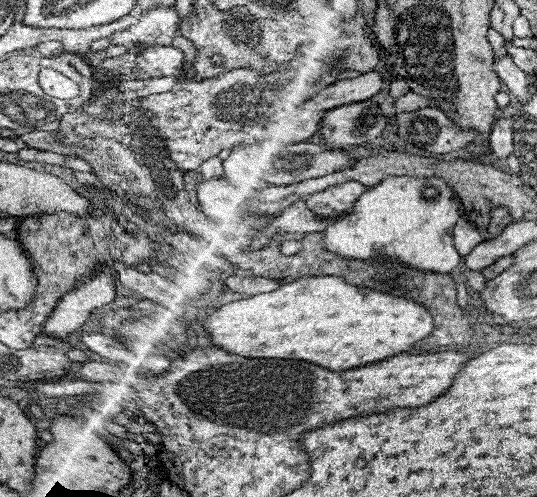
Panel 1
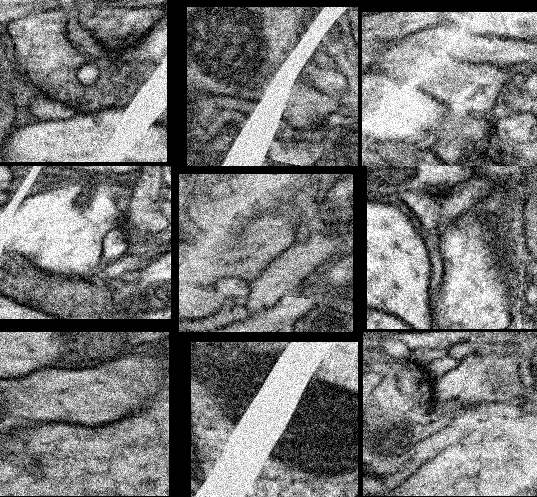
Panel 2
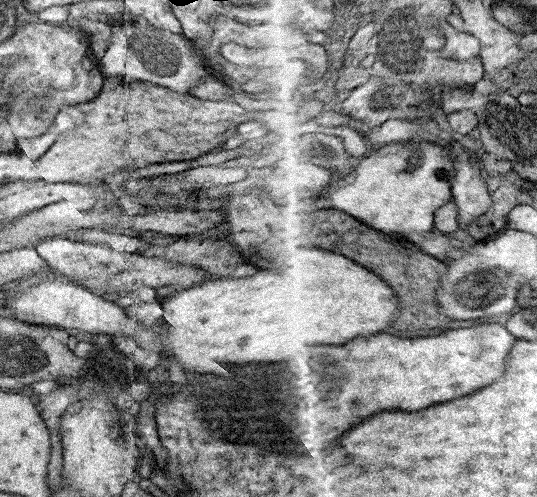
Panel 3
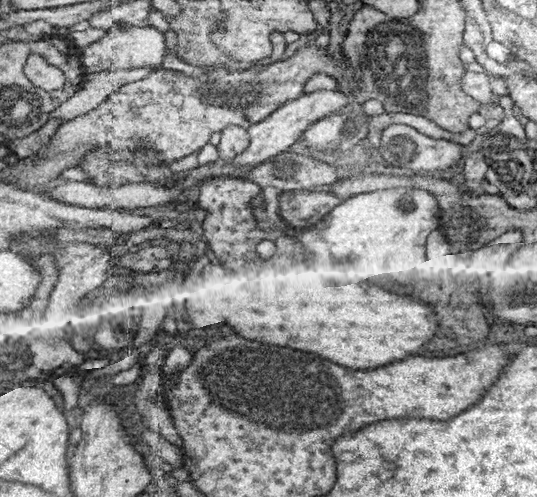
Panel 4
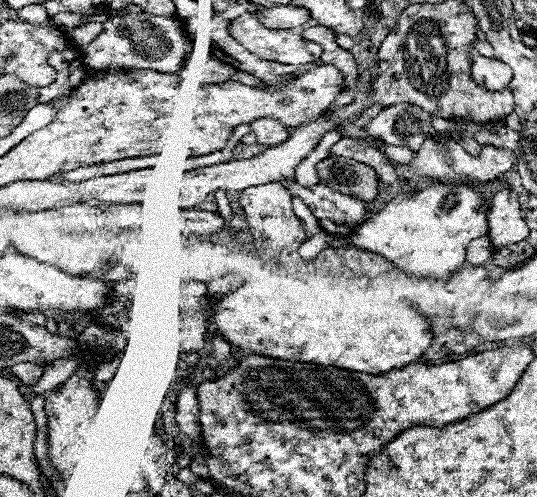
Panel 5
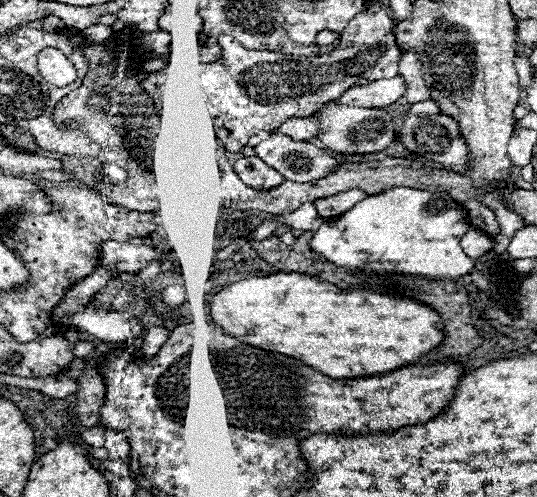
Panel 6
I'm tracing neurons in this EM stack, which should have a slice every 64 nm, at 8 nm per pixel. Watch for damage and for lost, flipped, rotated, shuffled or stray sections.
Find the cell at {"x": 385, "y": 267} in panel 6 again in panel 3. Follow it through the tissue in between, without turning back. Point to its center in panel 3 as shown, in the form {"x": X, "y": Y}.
{"x": 395, "y": 186}

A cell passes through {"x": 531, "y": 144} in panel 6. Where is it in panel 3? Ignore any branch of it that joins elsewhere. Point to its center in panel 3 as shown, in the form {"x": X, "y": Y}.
{"x": 471, "y": 196}

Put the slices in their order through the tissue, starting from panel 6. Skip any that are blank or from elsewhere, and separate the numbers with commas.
6, 1, 4, 2, 5, 3

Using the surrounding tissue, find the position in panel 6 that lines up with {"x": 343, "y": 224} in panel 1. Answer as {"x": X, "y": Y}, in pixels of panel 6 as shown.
{"x": 339, "y": 228}

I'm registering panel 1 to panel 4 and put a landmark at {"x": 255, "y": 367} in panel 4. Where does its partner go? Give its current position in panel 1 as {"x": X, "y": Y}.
{"x": 243, "y": 380}

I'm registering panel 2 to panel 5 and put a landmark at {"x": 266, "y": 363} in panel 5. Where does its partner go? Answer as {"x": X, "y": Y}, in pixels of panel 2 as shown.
{"x": 249, "y": 363}

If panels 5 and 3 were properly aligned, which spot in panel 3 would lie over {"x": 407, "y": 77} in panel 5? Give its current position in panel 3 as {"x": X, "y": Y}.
{"x": 381, "y": 60}

